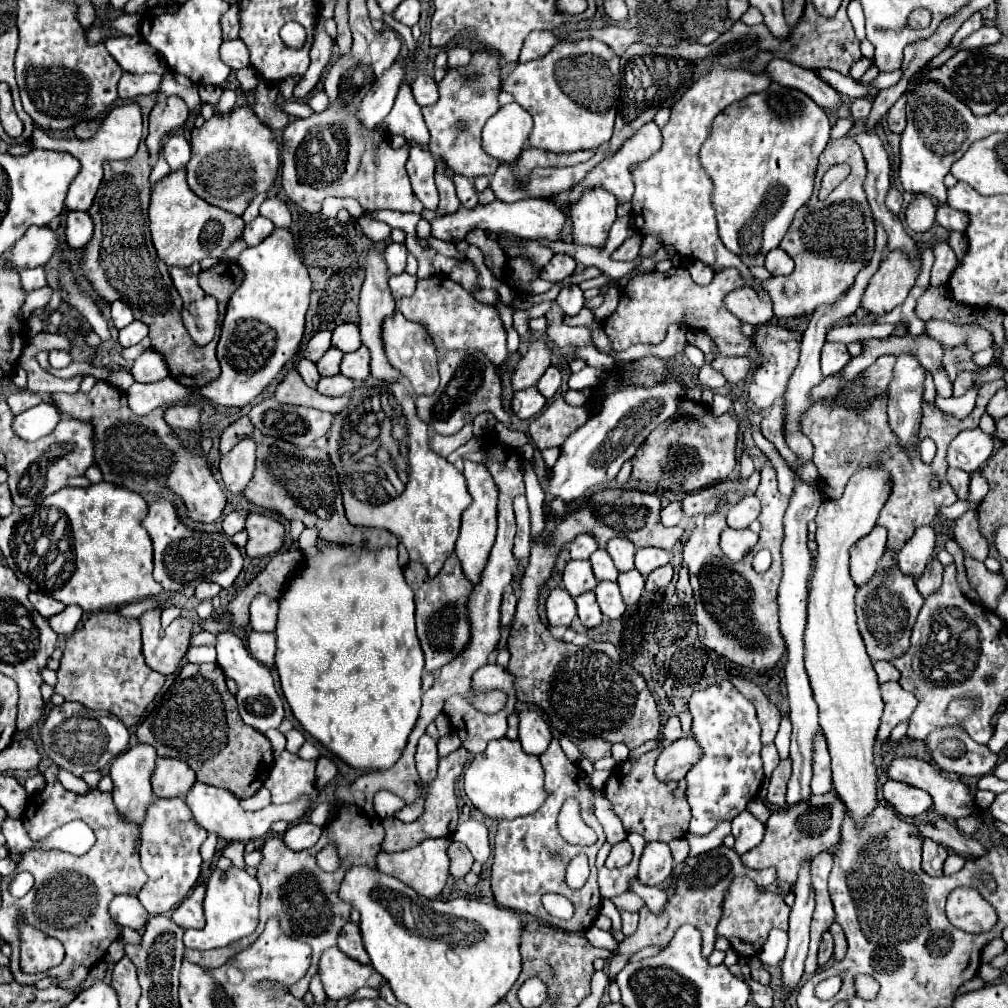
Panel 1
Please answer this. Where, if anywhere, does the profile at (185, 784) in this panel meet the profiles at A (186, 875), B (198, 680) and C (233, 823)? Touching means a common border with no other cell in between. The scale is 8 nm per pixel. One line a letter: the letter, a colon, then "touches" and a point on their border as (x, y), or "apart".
A: touches (170, 797)
B: touches (183, 761)
C: touches (189, 790)

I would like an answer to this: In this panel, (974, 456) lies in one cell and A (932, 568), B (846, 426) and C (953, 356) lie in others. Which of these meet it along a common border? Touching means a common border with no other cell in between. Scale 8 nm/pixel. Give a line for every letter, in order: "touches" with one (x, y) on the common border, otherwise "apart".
A: apart
B: touches (952, 439)
C: apart

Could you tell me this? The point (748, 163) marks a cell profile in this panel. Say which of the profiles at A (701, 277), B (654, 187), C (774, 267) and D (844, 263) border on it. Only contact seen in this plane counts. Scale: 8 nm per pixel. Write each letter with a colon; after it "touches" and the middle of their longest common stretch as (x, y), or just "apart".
A: apart
B: touches (712, 181)
C: touches (766, 254)
D: touches (811, 192)

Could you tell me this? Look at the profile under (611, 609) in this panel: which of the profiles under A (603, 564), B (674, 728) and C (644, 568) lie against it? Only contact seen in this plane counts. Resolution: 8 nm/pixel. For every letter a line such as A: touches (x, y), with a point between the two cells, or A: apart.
A: touches (607, 580)
B: apart
C: apart

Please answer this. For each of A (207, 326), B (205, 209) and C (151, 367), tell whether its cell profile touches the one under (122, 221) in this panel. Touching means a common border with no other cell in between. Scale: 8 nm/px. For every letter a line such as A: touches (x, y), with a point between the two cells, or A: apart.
A: touches (181, 316)
B: touches (150, 232)
C: touches (162, 358)

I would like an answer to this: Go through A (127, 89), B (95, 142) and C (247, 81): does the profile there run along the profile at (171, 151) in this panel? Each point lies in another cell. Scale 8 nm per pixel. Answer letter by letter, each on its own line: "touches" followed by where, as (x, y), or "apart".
A: apart
B: apart
C: apart

